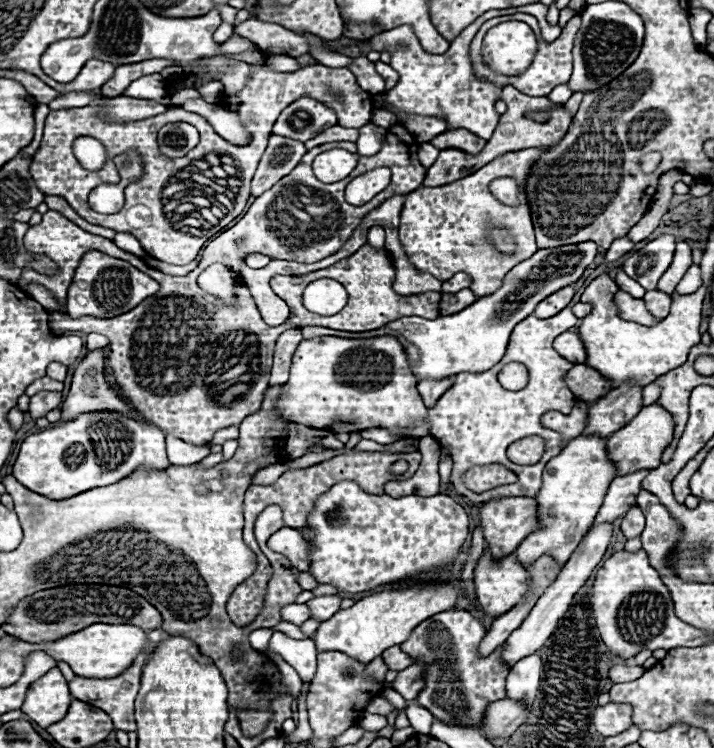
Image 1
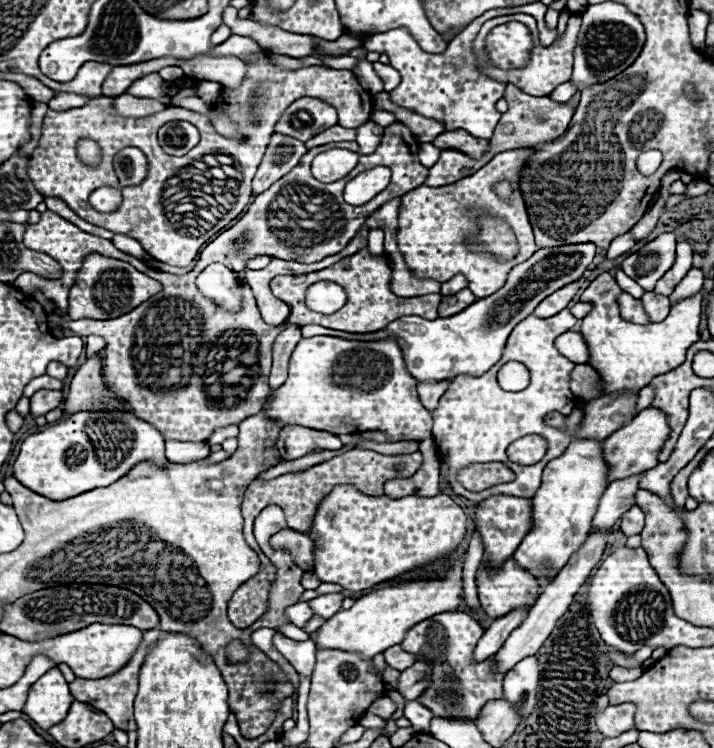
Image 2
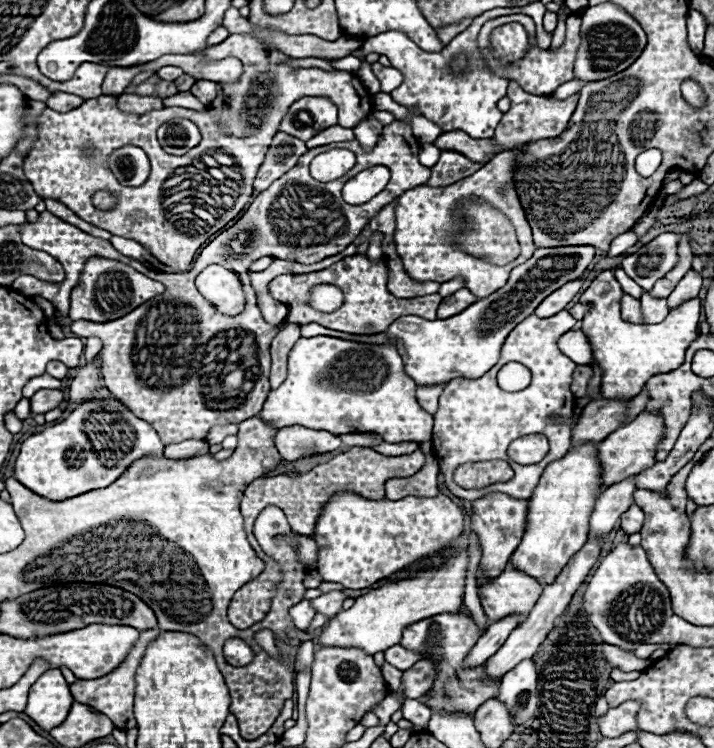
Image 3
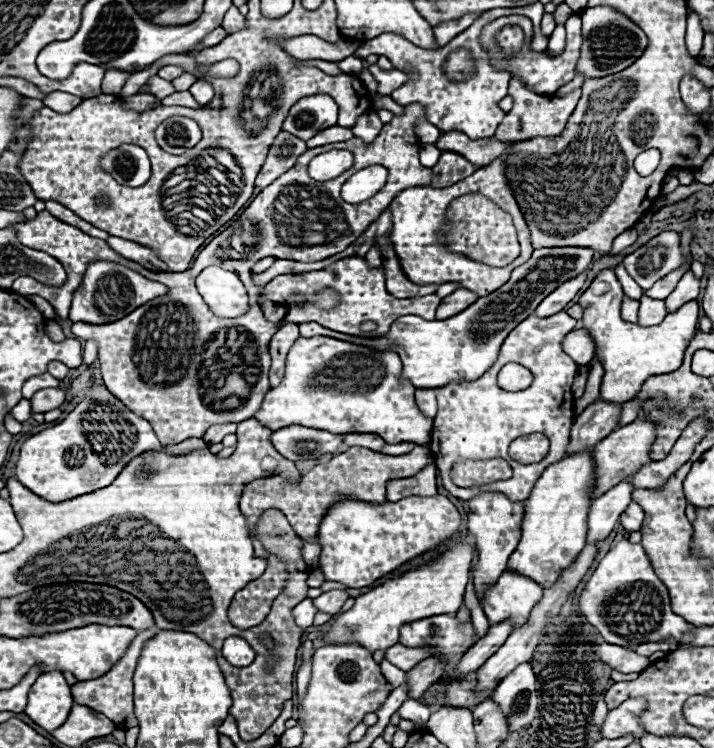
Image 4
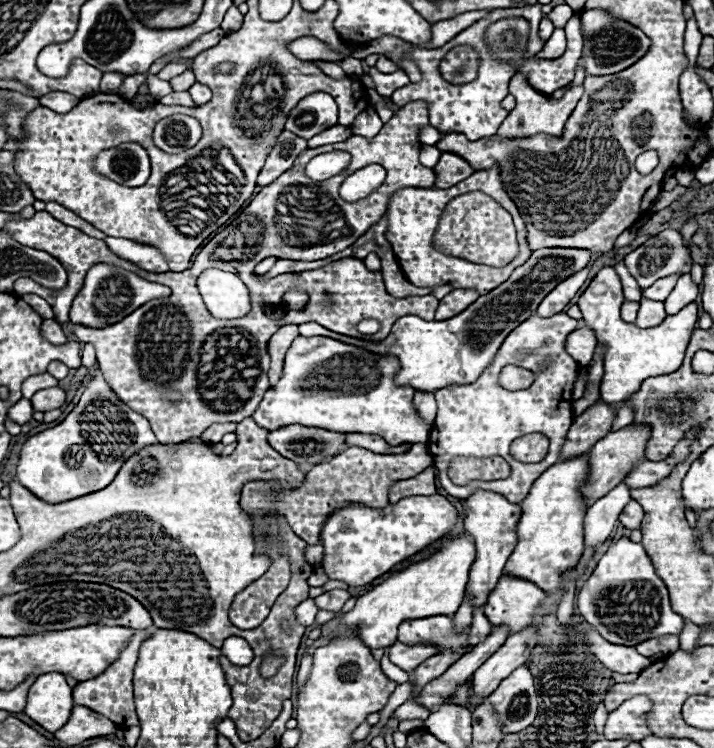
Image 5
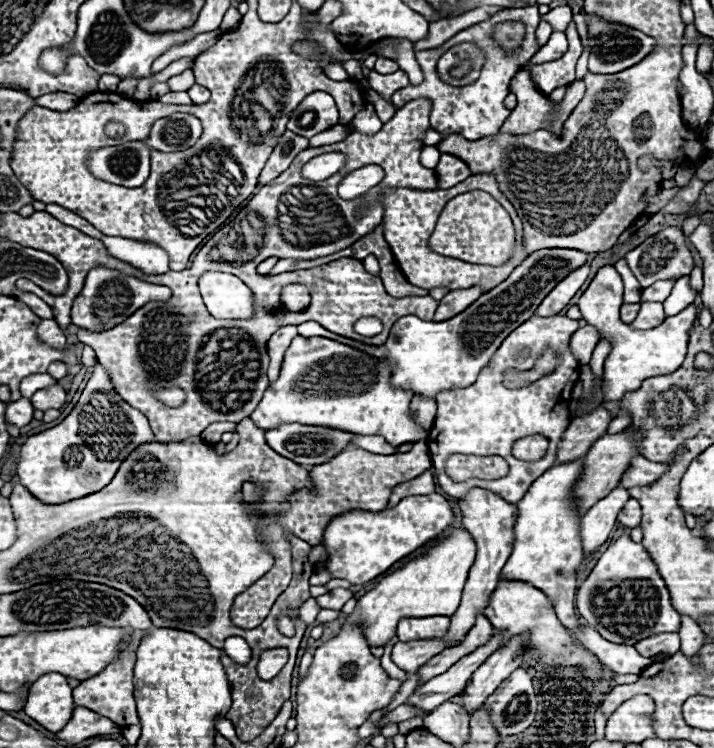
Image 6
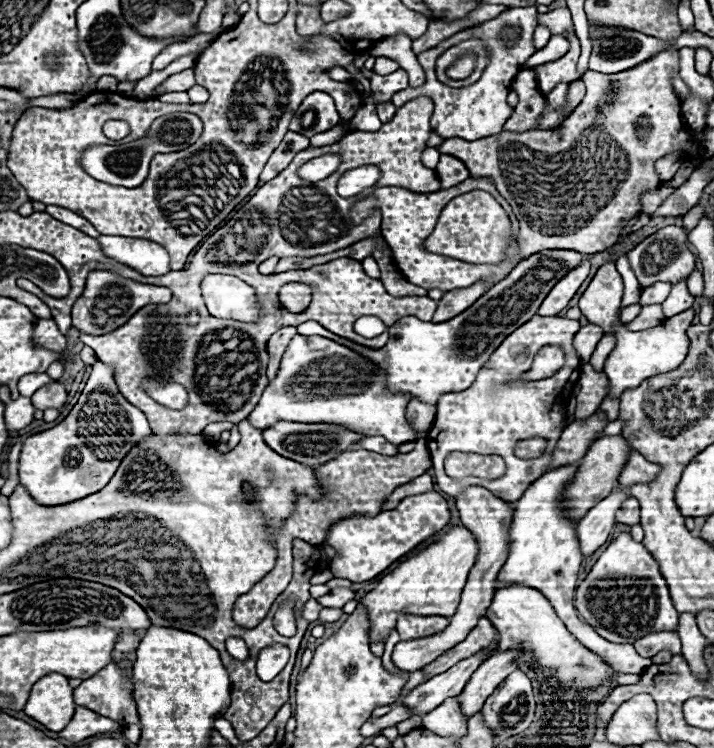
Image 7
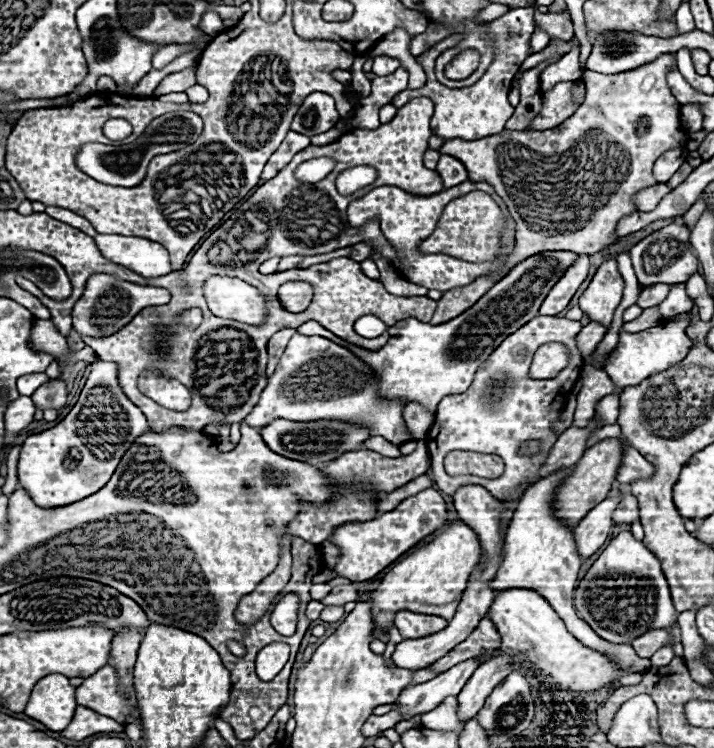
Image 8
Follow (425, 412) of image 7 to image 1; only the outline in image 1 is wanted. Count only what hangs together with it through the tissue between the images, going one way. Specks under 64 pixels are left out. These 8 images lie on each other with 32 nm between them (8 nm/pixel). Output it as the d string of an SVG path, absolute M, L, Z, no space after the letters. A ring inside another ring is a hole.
M454 376L444 378L444 380L422 380L418 384L418 390L424 398L424 404L430 408L436 404L438 396L442 396L446 392L446 388L450 388L450 384L454 384Z

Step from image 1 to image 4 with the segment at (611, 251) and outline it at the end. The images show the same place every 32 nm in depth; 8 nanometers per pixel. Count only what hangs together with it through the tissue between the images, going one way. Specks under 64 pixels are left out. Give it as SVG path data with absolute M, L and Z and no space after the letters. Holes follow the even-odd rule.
M630 228L630 230L622 232L622 234L612 242L612 250L610 250L610 254L612 254L612 256L616 256L616 254L618 254L618 252L622 252L624 248L632 246L632 244L636 242L636 238L638 238L638 234L636 234L636 230L634 230L634 228Z

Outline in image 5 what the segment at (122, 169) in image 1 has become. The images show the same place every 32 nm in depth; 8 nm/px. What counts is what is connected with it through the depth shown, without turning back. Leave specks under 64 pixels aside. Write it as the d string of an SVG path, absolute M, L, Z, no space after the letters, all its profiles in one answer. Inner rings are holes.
M122 144L104 150L96 160L96 172L112 178L122 186L142 186L150 176L148 152L140 144Z

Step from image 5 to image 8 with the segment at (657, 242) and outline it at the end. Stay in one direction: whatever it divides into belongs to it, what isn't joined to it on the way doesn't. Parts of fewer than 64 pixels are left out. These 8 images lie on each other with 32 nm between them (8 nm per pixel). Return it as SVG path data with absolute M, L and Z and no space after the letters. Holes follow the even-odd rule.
M670 224L664 226L650 236L646 236L642 242L638 242L630 250L632 266L638 276L638 282L646 288L650 284L678 284L686 282L698 268L698 258L690 250L690 230L684 224Z

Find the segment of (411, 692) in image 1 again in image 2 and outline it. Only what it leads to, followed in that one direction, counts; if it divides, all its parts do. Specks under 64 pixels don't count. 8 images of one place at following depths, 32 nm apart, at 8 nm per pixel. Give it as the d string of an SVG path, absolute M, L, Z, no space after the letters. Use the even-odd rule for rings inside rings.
M416 662L414 666L406 668L398 676L398 686L396 690L406 698L406 700L416 700L428 686L430 680L430 664Z

